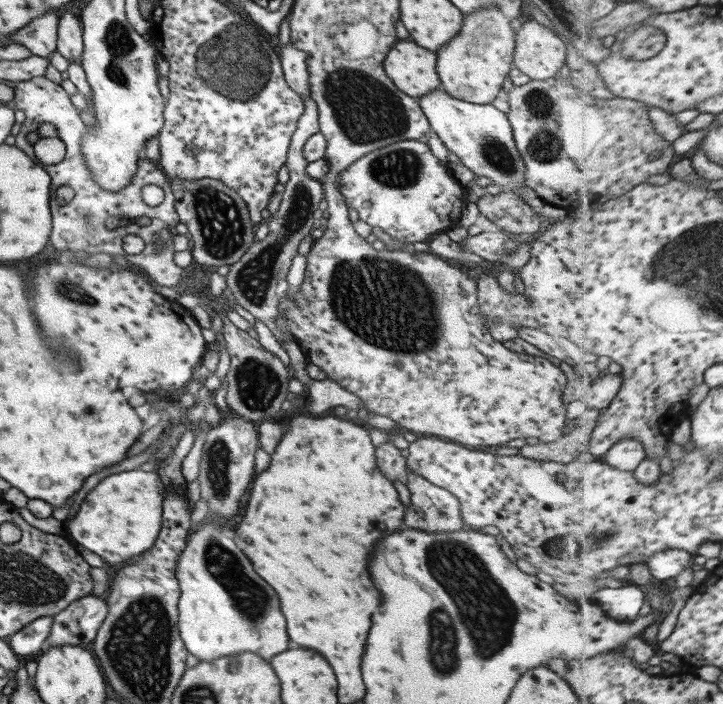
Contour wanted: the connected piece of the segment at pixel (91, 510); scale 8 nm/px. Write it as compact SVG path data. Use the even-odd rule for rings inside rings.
M139 469L113 474L103 478L81 502L75 518L67 522L67 536L70 536L75 545L82 546L97 554L107 564L119 564L137 556L153 546L161 528L161 502L163 502L164 486L156 472L144 472Z

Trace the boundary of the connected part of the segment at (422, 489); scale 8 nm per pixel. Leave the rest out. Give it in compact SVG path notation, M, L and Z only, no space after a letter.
M413 470L406 472L410 503L403 508L405 528L421 532L455 532L464 527L459 516L459 502L453 494L415 476Z

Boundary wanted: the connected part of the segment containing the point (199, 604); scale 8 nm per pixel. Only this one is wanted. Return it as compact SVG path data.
M206 517L194 530L190 530L185 546L177 558L175 575L179 582L178 630L185 650L201 662L213 662L223 656L233 656L237 652L255 652L259 658L269 660L273 654L287 650L285 620L279 612L279 600L271 586L267 586L251 568L249 560L235 548L233 532L215 524Z

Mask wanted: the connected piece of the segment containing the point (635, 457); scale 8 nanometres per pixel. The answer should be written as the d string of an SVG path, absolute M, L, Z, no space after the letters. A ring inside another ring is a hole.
M624 438L609 450L603 461L619 470L634 472L645 458L648 458L645 445L638 438Z

